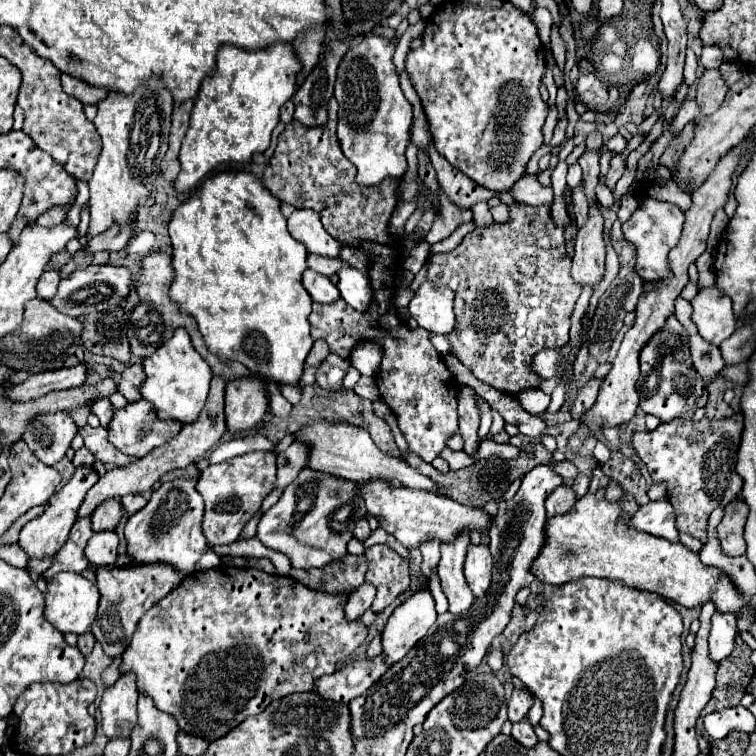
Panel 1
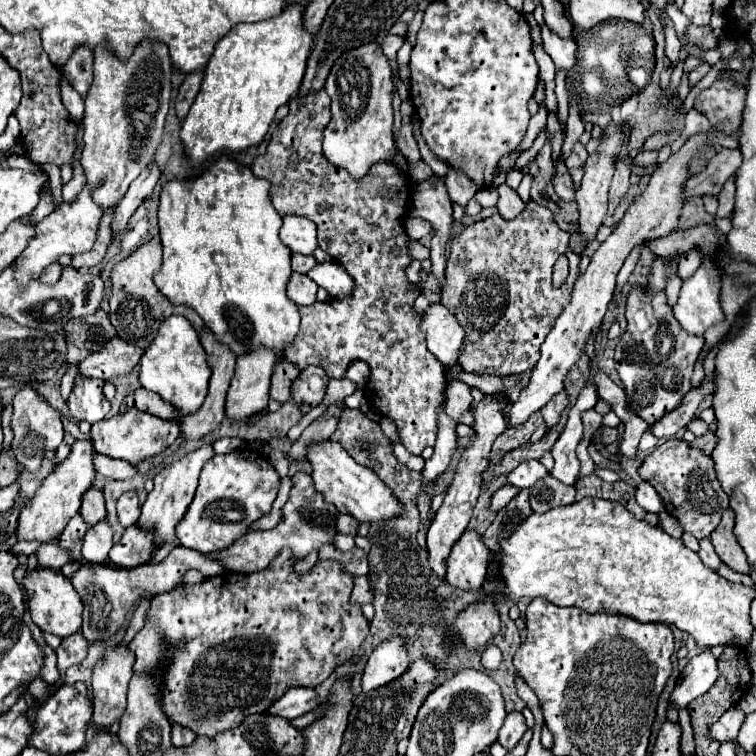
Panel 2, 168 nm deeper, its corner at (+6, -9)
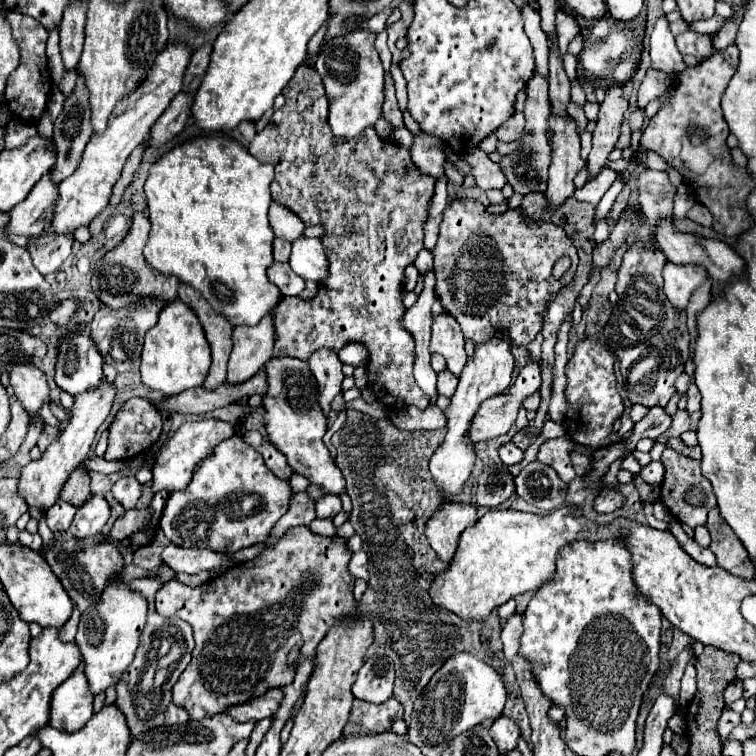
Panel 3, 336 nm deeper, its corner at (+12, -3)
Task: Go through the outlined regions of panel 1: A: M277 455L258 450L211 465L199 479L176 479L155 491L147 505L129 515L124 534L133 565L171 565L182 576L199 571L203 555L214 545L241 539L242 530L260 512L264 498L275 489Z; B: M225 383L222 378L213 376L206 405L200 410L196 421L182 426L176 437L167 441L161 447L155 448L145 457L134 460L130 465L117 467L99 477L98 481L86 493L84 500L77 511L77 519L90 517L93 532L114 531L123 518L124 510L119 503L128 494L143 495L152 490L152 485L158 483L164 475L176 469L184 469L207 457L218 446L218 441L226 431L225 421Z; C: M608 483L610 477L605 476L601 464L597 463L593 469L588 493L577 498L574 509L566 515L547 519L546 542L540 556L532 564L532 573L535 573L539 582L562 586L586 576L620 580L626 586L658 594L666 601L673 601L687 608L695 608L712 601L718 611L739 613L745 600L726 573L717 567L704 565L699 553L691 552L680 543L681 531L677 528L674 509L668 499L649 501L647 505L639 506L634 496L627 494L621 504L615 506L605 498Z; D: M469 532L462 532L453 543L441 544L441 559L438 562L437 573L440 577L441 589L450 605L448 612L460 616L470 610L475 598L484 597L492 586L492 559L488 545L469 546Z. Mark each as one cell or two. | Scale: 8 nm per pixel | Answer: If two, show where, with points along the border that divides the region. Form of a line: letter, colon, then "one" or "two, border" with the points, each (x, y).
A: two, border (197, 480), (195, 488), (203, 499), (204, 504), (200, 528), (210, 546)
B: two, border (118, 500), (104, 500), (90, 516)
C: two, border (639, 506), (626, 519), (629, 527), (679, 543)
D: two, border (469, 546), (464, 557), (463, 576), (474, 598)

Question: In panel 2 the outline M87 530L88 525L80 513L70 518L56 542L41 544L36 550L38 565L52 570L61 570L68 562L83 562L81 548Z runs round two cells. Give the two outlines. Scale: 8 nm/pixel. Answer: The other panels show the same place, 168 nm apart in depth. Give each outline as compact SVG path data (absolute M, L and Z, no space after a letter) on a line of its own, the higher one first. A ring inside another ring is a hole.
M79 514L70 518L68 524L63 528L62 535L58 537L57 543L63 549L71 551L73 561L83 562L81 555L81 548L83 545L83 538L88 530L88 525Z
M57 542L41 544L35 555L37 556L39 566L51 568L52 570L61 570L64 564L73 561L71 551L63 549Z

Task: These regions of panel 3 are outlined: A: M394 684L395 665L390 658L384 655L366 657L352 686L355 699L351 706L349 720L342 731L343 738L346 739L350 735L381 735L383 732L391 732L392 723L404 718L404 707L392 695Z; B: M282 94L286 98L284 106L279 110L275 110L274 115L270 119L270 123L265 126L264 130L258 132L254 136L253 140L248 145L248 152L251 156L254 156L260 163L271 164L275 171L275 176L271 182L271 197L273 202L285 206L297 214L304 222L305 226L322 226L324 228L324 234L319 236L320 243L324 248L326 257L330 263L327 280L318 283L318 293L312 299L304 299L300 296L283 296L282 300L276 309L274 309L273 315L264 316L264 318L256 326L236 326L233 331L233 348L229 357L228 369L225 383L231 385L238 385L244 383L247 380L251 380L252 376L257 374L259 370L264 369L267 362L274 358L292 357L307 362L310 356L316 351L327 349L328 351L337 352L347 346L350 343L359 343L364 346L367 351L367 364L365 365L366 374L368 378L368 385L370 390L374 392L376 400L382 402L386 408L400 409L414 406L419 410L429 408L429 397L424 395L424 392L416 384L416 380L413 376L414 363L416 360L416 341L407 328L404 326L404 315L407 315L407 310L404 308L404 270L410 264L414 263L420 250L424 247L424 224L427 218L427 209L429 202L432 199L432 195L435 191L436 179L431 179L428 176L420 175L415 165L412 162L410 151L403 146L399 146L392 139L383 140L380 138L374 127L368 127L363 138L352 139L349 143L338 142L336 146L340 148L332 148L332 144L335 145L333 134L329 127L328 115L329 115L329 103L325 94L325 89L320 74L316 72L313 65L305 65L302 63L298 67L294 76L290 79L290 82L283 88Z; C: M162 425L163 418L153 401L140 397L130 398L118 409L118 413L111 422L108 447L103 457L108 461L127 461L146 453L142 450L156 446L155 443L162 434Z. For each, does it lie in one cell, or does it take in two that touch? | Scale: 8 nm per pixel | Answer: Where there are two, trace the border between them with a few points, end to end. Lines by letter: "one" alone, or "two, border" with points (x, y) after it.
A: two, border (392, 695), (379, 703), (355, 698)
B: two, border (273, 315), (274, 336), (273, 356)
C: one

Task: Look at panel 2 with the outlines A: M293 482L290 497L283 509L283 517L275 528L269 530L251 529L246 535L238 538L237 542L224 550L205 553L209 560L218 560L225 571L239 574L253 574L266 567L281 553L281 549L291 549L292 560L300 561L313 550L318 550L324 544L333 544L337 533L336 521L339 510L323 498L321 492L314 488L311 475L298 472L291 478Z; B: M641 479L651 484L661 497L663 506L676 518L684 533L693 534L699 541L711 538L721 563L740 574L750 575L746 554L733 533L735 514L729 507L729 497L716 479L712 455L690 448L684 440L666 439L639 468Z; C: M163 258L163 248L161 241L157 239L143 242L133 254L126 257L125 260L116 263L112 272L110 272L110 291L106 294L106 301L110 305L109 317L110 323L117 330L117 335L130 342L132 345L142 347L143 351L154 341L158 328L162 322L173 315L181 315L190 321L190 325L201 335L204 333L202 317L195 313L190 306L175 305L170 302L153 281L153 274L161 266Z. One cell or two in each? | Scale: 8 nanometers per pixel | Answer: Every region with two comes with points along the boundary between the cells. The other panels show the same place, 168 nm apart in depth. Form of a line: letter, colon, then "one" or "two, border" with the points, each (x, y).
A: one
B: two, border (729, 507), (721, 514), (717, 526), (711, 532), (711, 537)
C: one

